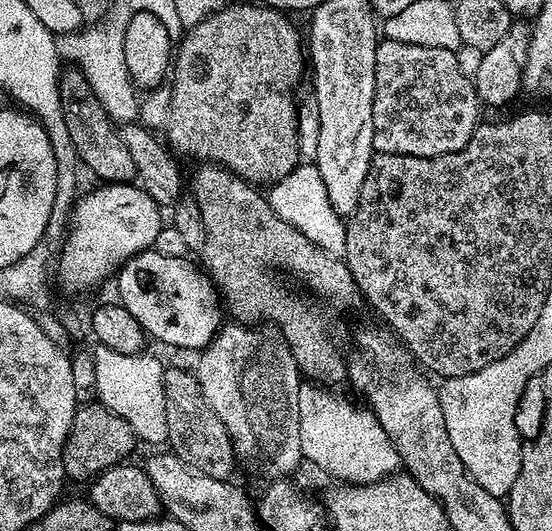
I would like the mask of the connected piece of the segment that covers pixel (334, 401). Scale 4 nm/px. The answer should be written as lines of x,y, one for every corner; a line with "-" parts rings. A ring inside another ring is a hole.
316,382
300,385
298,422
303,459
337,476
337,481
349,484
373,484
375,480
393,475
401,467
400,456
394,450
390,438
386,438
386,430
382,430
371,411
363,407
355,408
350,401
332,392
335,391

